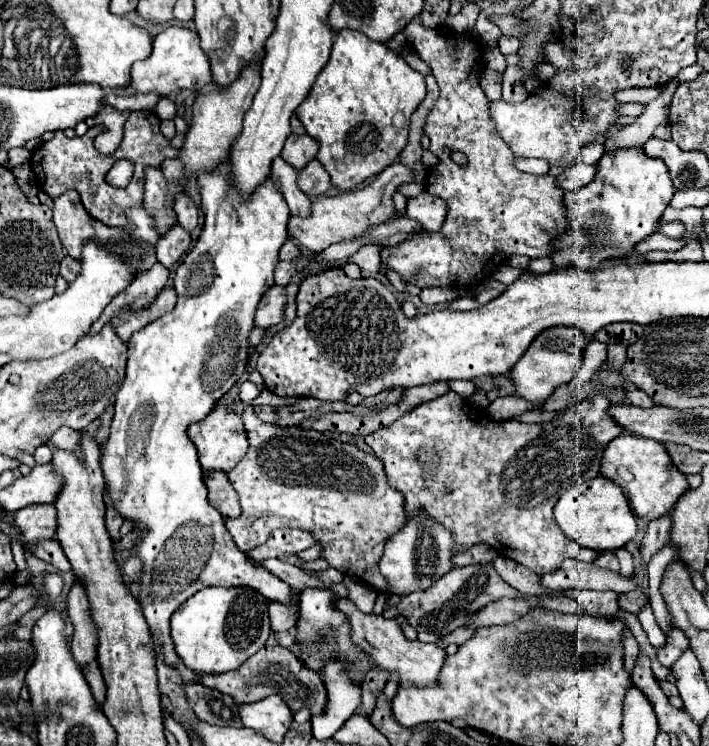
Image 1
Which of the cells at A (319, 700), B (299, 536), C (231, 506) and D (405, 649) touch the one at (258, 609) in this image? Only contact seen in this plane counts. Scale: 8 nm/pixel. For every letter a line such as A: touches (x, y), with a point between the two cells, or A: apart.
A: touches (237, 667)
B: apart
C: apart
D: apart

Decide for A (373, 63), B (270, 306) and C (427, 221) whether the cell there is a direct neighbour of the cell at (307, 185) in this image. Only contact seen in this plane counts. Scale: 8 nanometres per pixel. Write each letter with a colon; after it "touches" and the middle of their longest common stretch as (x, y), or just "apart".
A: touches (325, 169)
B: apart
C: apart

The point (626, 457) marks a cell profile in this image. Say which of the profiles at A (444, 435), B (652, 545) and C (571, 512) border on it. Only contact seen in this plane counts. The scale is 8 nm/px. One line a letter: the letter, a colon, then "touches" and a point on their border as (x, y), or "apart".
A: touches (605, 449)
B: touches (658, 518)
C: touches (622, 493)

